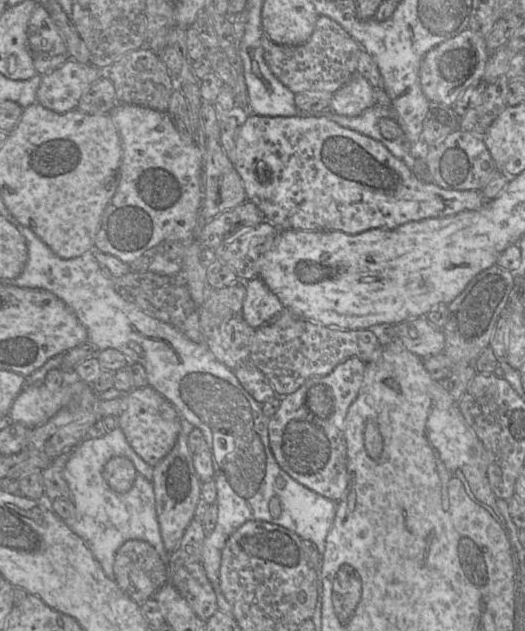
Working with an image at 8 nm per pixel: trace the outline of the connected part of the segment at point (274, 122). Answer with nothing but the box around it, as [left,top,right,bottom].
[233,115,487,234]

